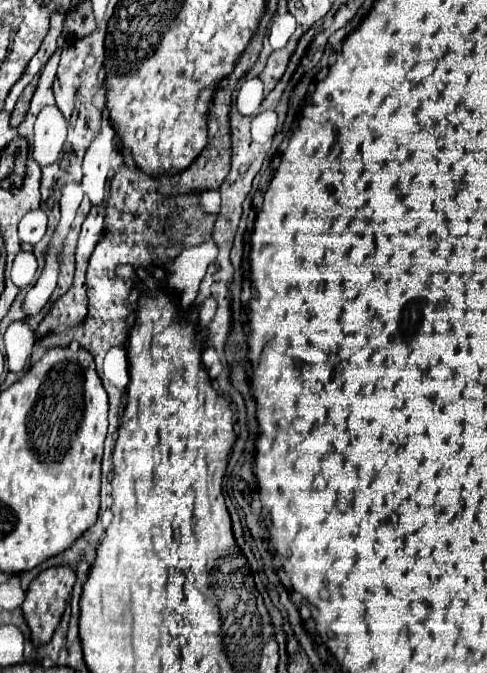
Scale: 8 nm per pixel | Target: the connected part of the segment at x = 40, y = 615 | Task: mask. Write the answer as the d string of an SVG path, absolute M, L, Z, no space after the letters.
M51 566L47 570L43 570L31 584L29 584L29 590L27 590L27 598L21 606L25 618L27 618L27 624L31 628L31 640L35 642L35 646L41 646L45 642L51 640L51 634L55 632L59 620L61 620L61 614L65 610L65 604L69 600L69 594L71 594L71 588L75 584L75 572L71 566Z

